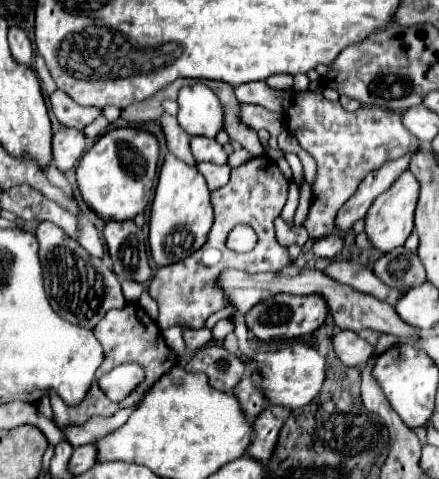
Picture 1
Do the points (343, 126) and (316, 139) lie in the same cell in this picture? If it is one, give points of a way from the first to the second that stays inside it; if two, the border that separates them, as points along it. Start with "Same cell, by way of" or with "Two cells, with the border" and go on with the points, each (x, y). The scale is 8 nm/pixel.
Same cell, by way of (334, 141)

